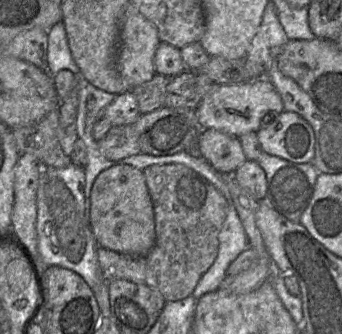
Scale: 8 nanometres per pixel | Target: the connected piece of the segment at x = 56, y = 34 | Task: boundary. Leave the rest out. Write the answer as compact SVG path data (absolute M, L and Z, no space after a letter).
M63 22L56 23L48 31L47 36L47 60L51 76L63 69L79 76L80 70L72 57Z

